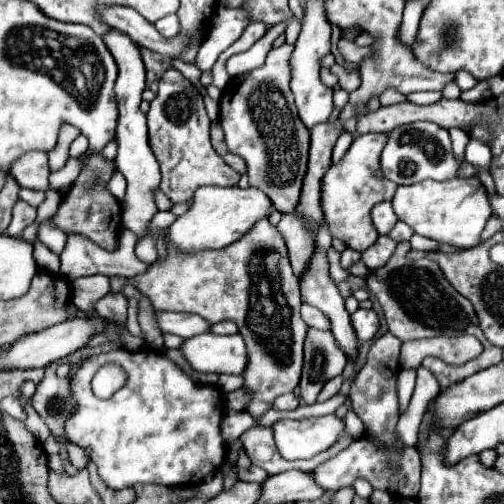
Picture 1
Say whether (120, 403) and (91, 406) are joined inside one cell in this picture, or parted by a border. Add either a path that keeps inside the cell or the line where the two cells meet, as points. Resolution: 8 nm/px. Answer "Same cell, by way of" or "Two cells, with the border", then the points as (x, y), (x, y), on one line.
Same cell, by way of (105, 414)

